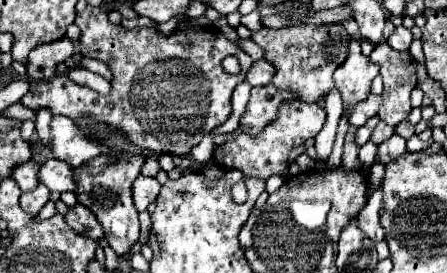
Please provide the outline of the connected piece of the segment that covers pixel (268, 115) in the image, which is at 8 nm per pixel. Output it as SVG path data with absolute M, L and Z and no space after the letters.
M265 84L265 86L255 86L251 90L251 98L245 106L245 112L239 120L239 128L231 134L221 134L213 138L215 146L221 146L223 142L229 142L231 138L235 138L235 134L251 134L257 136L259 132L263 132L263 128L267 124L271 124L277 118L277 110L283 102L289 100L297 100L295 94L291 94L291 90L279 90L273 84Z

